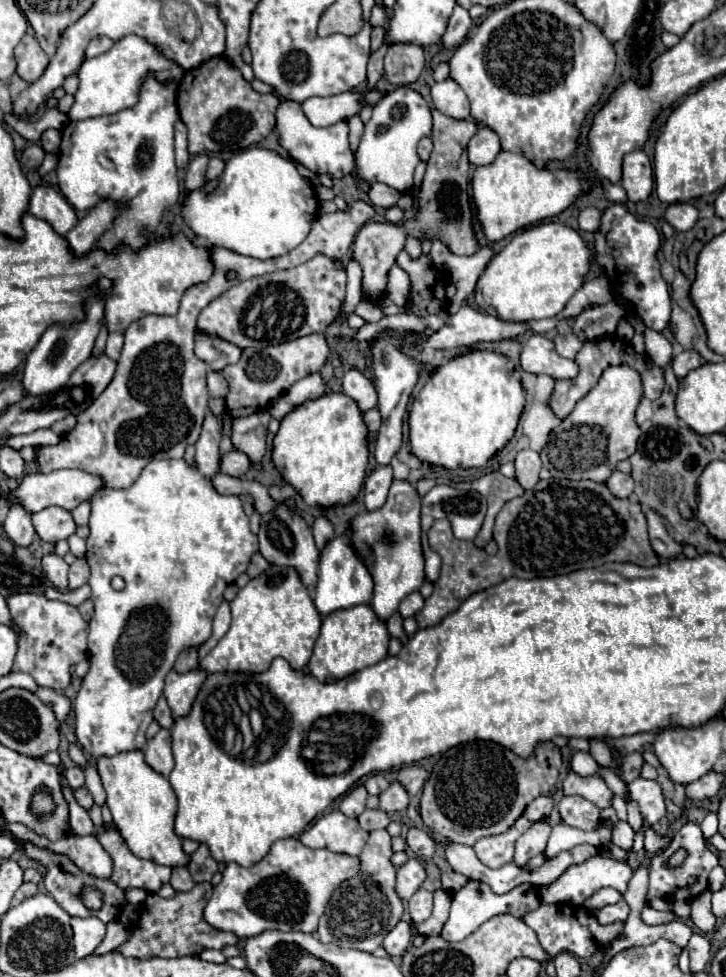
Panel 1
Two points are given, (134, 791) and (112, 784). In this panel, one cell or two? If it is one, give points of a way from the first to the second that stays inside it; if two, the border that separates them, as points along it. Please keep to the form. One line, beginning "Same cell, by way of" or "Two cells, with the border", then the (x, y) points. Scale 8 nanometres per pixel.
Same cell, by way of (123, 789)

